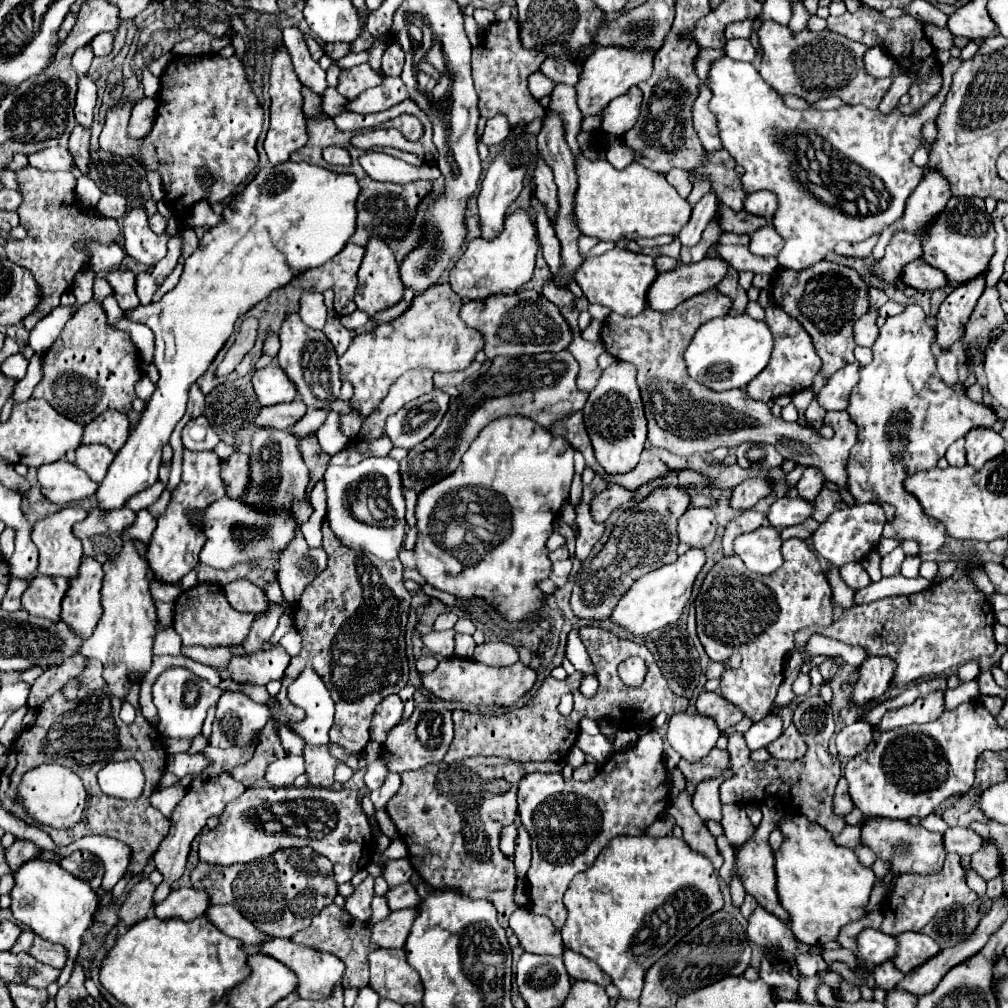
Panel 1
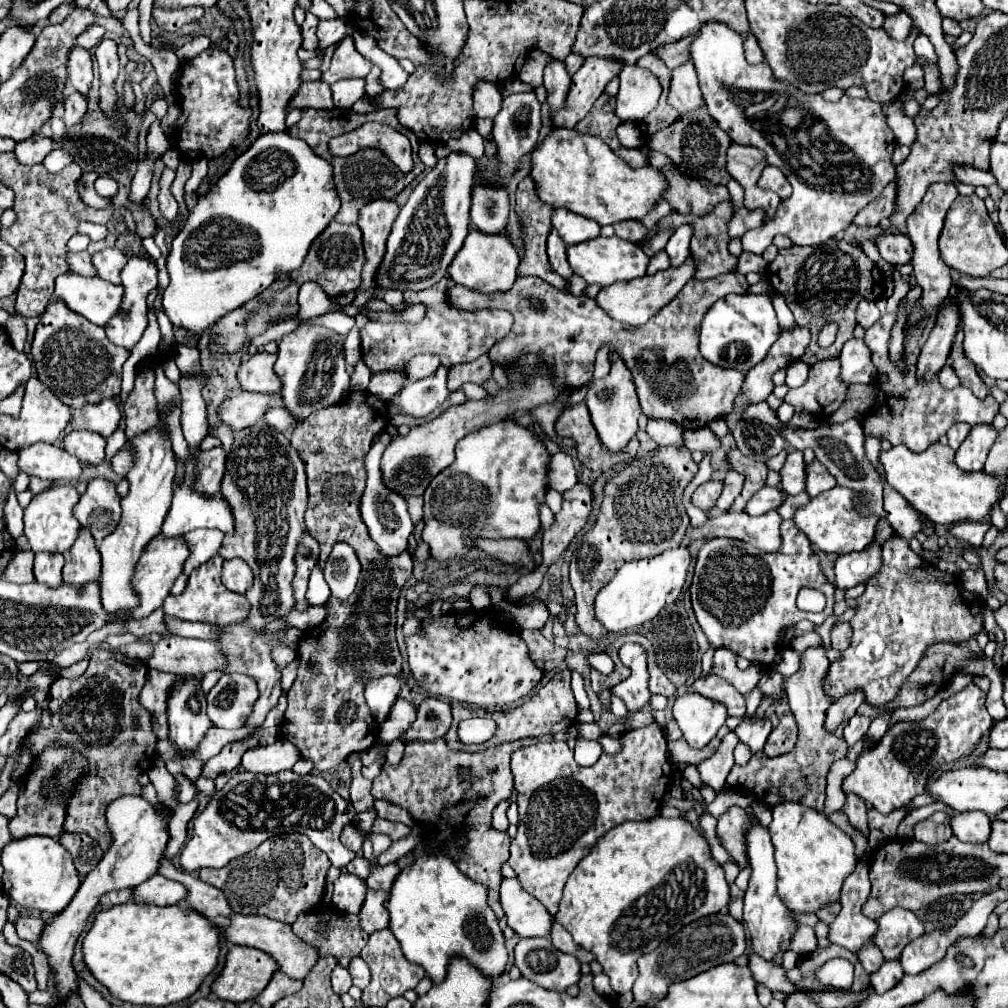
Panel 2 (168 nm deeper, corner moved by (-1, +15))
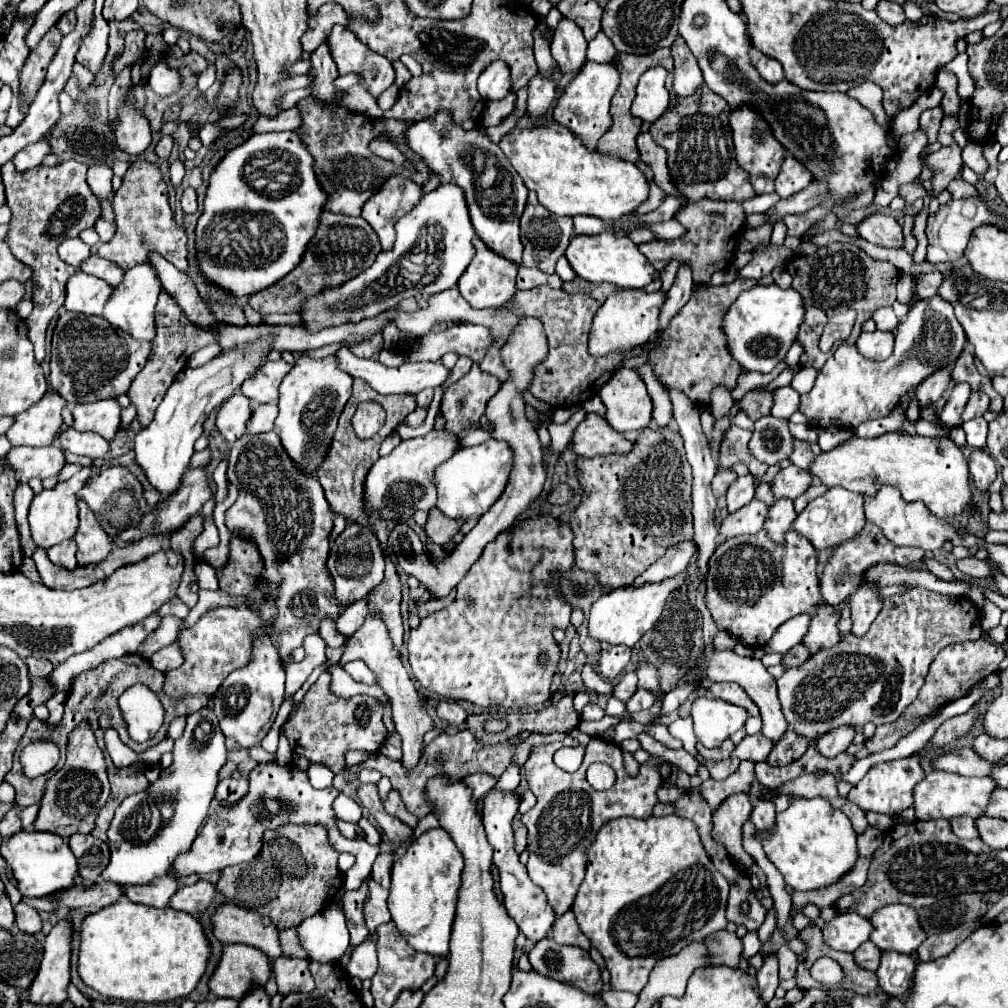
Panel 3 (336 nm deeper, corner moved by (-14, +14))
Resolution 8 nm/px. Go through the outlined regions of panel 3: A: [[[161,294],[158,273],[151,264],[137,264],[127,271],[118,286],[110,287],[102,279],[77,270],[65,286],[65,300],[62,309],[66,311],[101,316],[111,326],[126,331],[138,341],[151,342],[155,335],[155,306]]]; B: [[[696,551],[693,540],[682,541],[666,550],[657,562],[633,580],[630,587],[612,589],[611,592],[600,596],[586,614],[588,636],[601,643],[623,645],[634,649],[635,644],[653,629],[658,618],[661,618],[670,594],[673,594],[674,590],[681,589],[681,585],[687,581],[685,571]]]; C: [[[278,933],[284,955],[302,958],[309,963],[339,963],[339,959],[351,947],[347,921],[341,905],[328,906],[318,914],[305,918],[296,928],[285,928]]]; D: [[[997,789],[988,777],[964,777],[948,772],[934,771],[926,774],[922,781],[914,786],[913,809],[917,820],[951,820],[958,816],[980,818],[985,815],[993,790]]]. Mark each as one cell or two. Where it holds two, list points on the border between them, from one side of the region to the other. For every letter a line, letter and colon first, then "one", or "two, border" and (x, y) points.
A: two, border (113, 287), (103, 305), (101, 315)
B: two, border (684, 572), (677, 573), (661, 582), (645, 582), (640, 586), (630, 587)
C: two, border (296, 928), (299, 945), (305, 951), (308, 960)
D: one

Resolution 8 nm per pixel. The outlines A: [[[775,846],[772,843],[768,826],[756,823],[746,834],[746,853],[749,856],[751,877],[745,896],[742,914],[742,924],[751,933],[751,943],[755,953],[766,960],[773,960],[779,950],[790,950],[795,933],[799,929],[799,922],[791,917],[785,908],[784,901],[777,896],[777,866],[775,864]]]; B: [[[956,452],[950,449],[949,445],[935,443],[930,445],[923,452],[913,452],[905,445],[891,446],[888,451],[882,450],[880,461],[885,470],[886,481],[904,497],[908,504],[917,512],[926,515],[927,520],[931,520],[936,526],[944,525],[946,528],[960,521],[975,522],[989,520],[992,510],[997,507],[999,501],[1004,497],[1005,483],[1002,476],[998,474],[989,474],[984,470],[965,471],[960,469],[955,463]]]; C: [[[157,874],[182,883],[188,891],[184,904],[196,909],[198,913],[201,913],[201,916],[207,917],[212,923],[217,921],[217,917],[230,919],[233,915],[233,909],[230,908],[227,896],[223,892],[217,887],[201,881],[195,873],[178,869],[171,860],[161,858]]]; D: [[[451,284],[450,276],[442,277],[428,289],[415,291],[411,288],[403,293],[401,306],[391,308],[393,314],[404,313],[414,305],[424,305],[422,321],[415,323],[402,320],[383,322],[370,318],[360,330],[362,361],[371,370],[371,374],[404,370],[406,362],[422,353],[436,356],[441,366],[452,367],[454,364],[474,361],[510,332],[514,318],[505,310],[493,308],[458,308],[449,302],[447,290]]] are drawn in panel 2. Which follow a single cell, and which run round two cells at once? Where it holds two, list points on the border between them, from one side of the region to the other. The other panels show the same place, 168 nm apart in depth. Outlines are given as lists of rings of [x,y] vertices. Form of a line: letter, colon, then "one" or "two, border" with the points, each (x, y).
A: one
B: one
C: one
D: one

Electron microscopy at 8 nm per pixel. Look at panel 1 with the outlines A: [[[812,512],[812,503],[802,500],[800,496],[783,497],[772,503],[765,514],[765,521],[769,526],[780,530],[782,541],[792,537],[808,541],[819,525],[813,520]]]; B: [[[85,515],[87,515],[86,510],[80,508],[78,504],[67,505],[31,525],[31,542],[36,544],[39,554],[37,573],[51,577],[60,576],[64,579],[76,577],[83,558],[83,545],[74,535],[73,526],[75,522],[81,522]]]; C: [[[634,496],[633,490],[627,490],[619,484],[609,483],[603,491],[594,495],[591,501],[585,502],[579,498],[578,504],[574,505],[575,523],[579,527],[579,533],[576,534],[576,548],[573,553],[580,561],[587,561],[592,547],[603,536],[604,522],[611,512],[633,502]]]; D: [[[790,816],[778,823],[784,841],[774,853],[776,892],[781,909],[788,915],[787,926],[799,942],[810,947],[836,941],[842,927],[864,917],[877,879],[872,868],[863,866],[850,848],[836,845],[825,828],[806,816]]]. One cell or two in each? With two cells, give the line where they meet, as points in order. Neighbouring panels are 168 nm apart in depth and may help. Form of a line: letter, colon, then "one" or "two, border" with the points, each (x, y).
A: two, border (811, 517), (806, 517), (799, 523), (788, 525), (780, 530)
B: one
C: two, border (588, 502), (590, 517), (594, 521), (603, 523)
D: one

